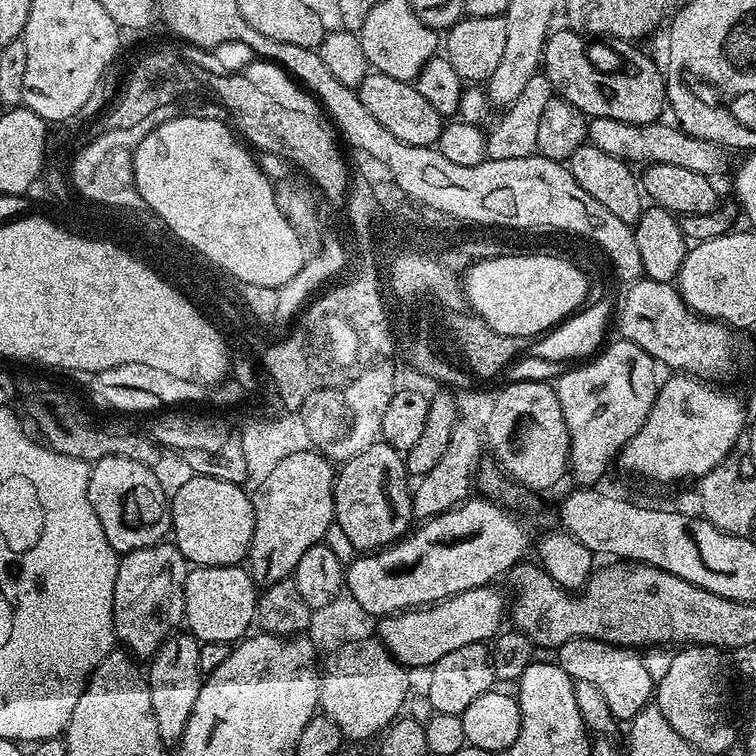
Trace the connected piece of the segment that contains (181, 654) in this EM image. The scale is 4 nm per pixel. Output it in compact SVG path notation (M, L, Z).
M177 630L165 638L158 650L146 664L146 675L150 686L150 702L154 706L154 722L158 722L158 734L165 742L175 742L186 730L190 710L198 699L202 673L198 666L198 650L201 641L187 630Z

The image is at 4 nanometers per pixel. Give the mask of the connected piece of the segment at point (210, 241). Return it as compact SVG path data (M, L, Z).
M176 116L172 119L165 118L160 126L151 130L142 138L141 144L133 154L133 170L136 175L138 194L144 199L144 208L153 217L159 217L163 227L182 243L192 248L198 256L202 256L215 266L221 273L227 274L233 281L240 284L252 283L254 286L264 286L279 290L284 284L290 282L302 270L306 253L304 254L305 241L291 228L290 222L283 216L275 202L276 191L271 179L263 172L257 157L251 156L249 149L242 143L241 137L223 120L211 120L209 116Z

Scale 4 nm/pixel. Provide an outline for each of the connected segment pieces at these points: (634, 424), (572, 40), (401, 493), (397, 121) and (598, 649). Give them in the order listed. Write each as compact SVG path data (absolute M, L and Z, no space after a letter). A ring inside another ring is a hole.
M613 340L612 345L596 352L587 362L569 367L569 372L554 380L568 431L568 472L580 486L601 483L604 471L614 464L626 442L642 430L642 422L646 422L656 401L656 361L634 342Z
M561 27L561 32L553 31L544 44L542 73L550 80L553 93L559 99L574 106L585 117L601 116L614 118L614 122L631 124L655 124L666 112L668 90L666 76L660 68L643 52L640 46L620 46L616 56L620 65L609 72L603 72L592 64L588 57L591 41L571 28Z
M377 442L357 454L354 458L339 465L336 472L336 485L334 490L334 506L336 507L336 519L334 523L350 538L353 549L357 553L367 554L388 545L396 543L413 527L414 517L412 514L413 489L408 488L410 477L406 467L405 457L394 446Z
M370 70L362 78L356 93L374 122L378 122L378 126L386 126L386 130L390 130L390 134L394 134L398 142L430 148L439 141L446 123L445 117L440 116L438 110L434 110L434 106L430 106L430 102L422 98L422 94L418 94L415 83Z
M575 636L555 649L554 660L574 682L581 680L598 686L598 691L606 697L606 706L610 706L612 717L617 722L631 722L642 709L649 707L653 699L654 681L650 670L646 670L643 655L637 649Z

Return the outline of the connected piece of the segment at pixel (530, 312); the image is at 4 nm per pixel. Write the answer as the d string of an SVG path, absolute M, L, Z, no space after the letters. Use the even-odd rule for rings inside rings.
M503 254L501 256L490 257L488 260L479 260L473 264L462 276L462 287L463 294L467 297L471 311L484 319L498 334L536 338L555 328L557 324L567 319L585 303L585 296L589 288L589 277L579 263L574 262L574 264L571 264L570 261L563 260L560 256L509 256L509 254Z

